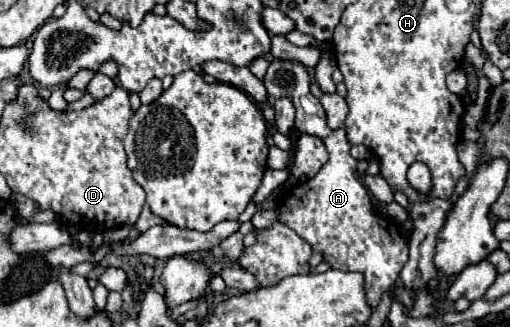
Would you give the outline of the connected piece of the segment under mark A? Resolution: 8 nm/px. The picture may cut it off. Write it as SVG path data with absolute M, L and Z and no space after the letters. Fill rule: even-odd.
M337 129L325 137L325 147L329 151L329 161L313 179L295 187L289 193L289 199L285 197L279 221L297 231L313 247L313 251L323 253L325 261L331 263L333 269L363 273L367 301L371 307L377 307L383 291L393 287L399 279L409 257L409 247L401 237L399 227L395 233L391 223L373 213L369 191L355 177L357 161L349 155L351 145L345 131Z

